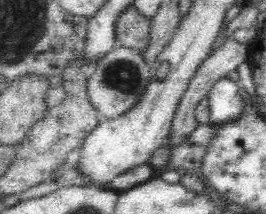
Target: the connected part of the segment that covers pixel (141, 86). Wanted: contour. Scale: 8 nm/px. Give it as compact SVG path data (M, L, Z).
M116 44L100 61L98 67L88 72L86 88L90 104L101 119L117 119L130 112L140 102L150 84L150 66L142 60L138 51Z

